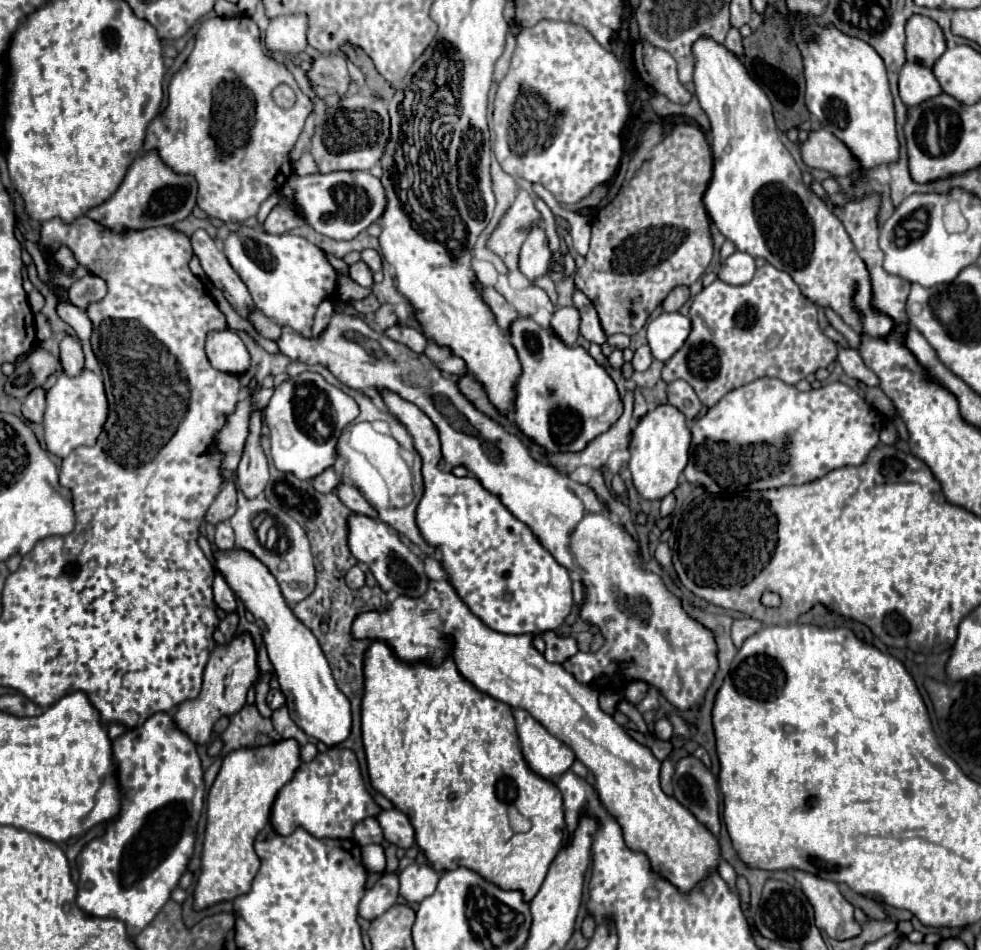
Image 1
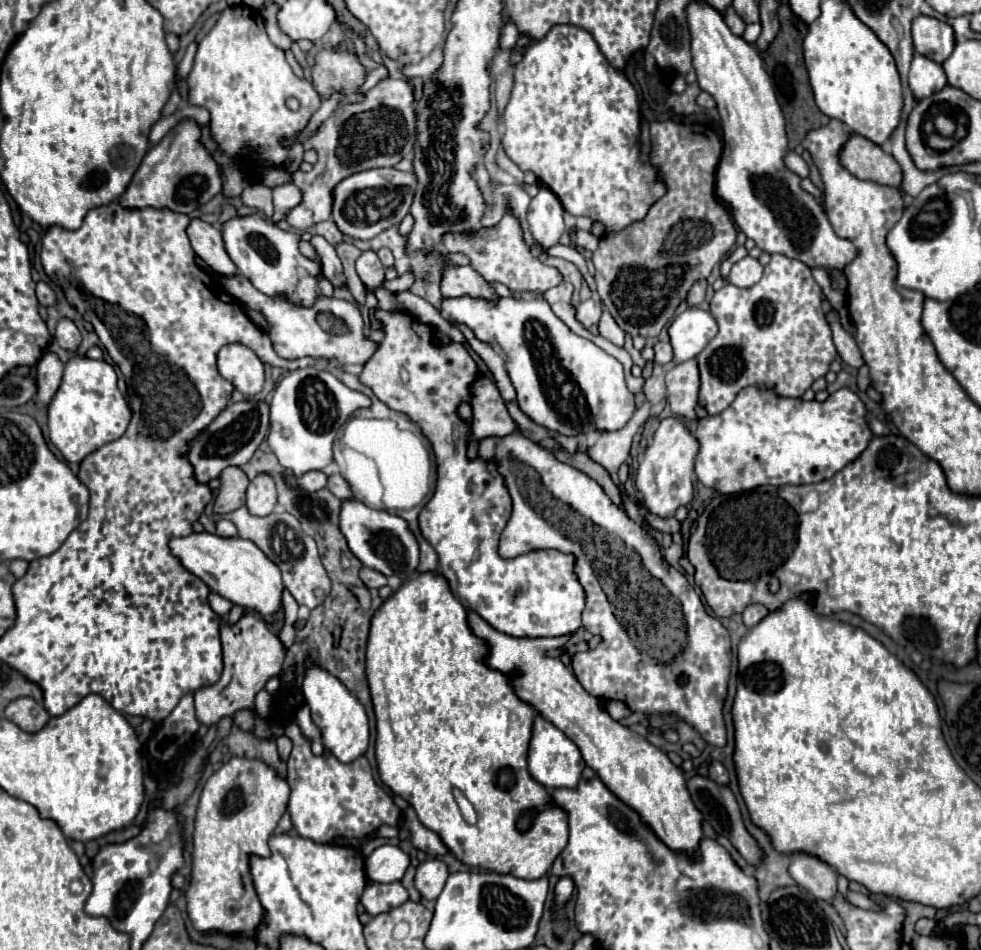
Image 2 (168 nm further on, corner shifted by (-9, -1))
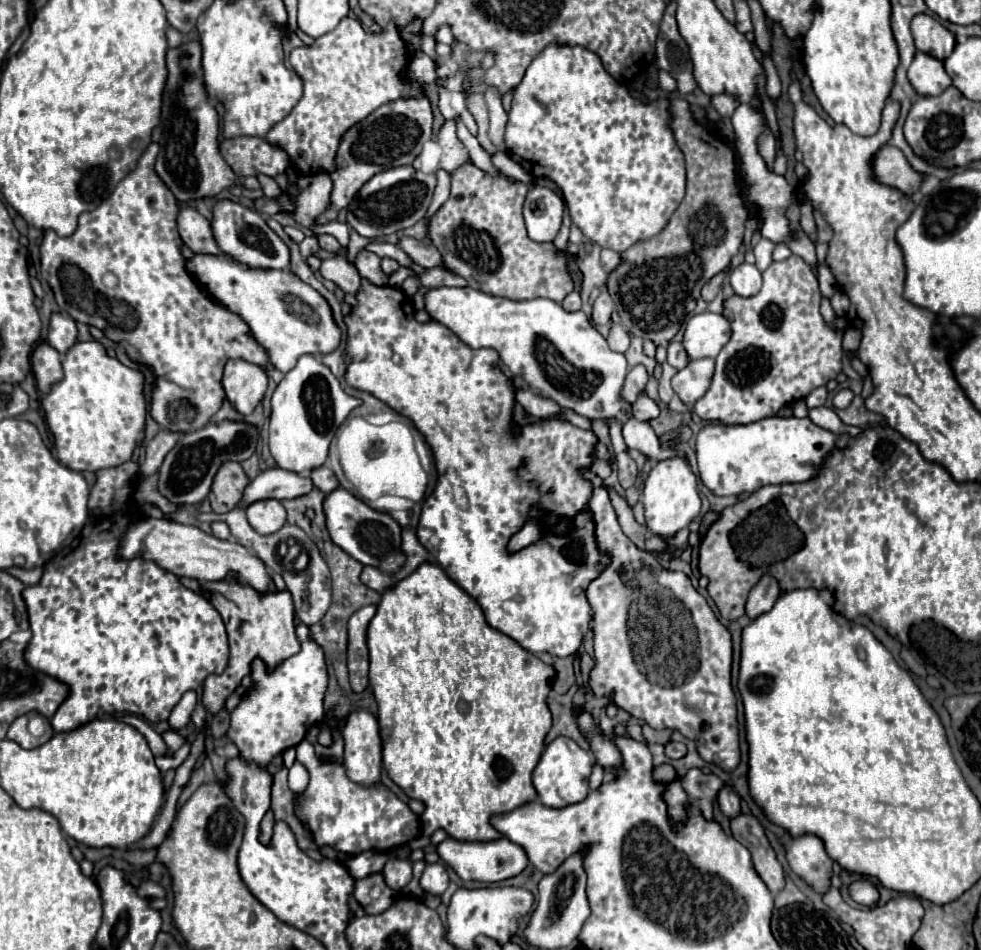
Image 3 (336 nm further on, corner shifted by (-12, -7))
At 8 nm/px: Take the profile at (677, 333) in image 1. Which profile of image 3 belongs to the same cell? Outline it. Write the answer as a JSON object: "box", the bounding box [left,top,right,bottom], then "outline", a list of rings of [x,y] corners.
{"box":[683,311,731,359],"outline":[[[705,311],[701,315],[693,315],[687,321],[683,345],[689,353],[689,359],[701,357],[717,357],[719,351],[731,337],[731,325],[723,315]]]}

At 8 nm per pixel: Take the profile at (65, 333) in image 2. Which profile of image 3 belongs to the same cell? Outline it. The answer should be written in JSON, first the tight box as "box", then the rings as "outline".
{"box":[47,311,77,355],"outline":[[[59,311],[59,313],[53,313],[51,319],[49,319],[49,331],[47,331],[47,343],[51,347],[55,347],[61,355],[67,351],[67,347],[71,347],[73,343],[77,341],[77,327],[75,327],[75,321]]]}

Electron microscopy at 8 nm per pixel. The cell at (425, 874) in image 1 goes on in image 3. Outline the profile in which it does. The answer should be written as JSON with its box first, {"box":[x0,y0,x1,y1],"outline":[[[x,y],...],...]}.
{"box":[419,863,449,895],"outline":[[[431,863],[423,869],[419,885],[423,891],[427,891],[431,895],[443,895],[443,891],[449,885],[449,875],[441,863]]]}

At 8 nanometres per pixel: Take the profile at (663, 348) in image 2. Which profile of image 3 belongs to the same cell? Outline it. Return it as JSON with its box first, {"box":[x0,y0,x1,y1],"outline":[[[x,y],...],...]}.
{"box":[667,341,689,369],"outline":[[[673,341],[673,343],[667,347],[667,351],[669,351],[667,363],[673,365],[675,369],[683,369],[683,367],[689,363],[689,355],[687,355],[687,351],[685,351],[685,347],[683,347],[681,341]]]}

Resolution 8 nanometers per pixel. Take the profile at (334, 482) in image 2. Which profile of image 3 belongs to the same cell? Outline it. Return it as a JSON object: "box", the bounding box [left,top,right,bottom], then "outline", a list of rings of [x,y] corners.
{"box":[309,465,339,495],"outline":[[[321,465],[321,467],[313,469],[309,477],[311,477],[313,485],[315,485],[317,489],[321,489],[325,495],[327,495],[327,493],[331,493],[331,491],[339,485],[339,483],[337,483],[337,477],[333,475],[333,471],[331,471],[329,467],[325,467],[325,465]]]}

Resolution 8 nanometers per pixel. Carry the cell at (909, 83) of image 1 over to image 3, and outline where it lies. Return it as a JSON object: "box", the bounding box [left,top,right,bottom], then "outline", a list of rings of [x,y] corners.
{"box":[907,51,951,95],"outline":[[[921,51],[915,53],[907,75],[919,95],[939,95],[951,85],[951,77],[943,69],[943,61]]]}

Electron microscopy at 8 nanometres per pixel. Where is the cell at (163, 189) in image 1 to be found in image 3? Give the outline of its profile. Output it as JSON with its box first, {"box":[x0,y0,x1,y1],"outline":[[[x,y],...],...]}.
{"box":[155,39,257,203],"outline":[[[187,39],[175,49],[167,51],[167,83],[163,89],[161,125],[163,135],[159,141],[159,155],[155,163],[157,175],[173,191],[179,203],[189,203],[191,199],[213,197],[219,191],[241,185],[257,189],[255,177],[237,177],[219,153],[219,113],[209,103],[209,95],[203,81],[201,65],[201,43],[197,39]]]}

